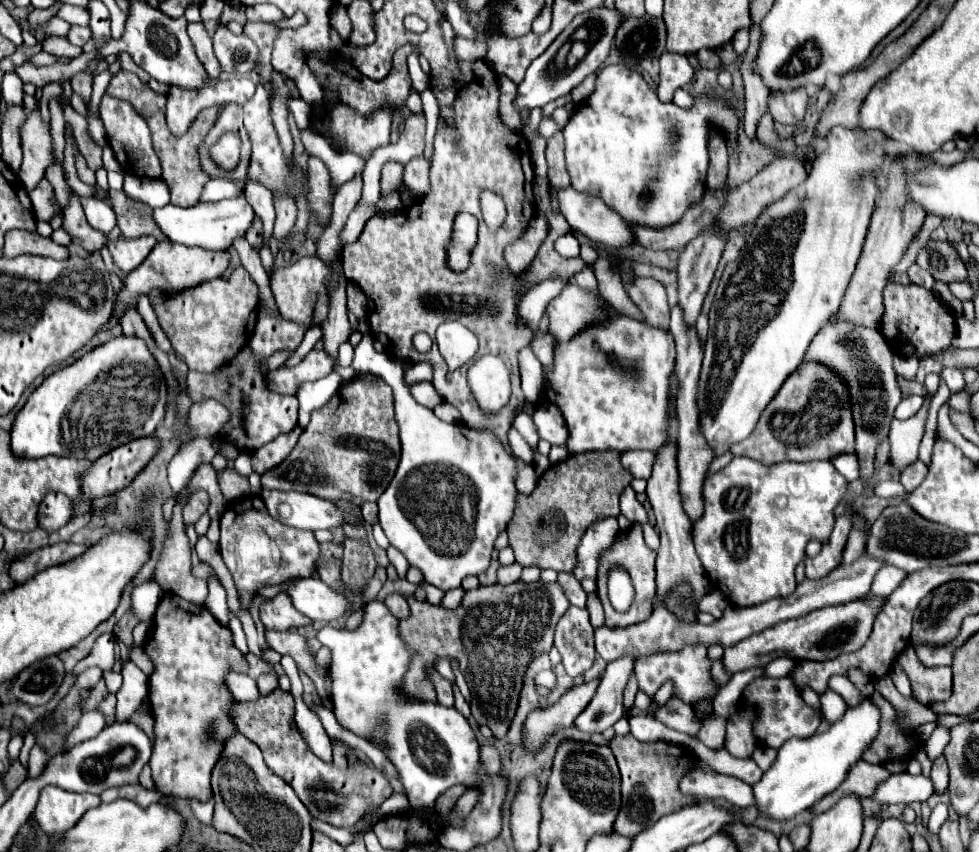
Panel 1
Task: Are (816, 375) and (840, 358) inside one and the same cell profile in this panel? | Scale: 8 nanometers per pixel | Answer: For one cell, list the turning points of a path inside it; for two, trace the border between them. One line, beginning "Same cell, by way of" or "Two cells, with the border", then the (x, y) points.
Two cells, with the border (803, 363), (824, 365), (826, 368), (831, 369), (832, 372), (837, 373), (844, 381), (848, 389), (855, 424), (855, 445)

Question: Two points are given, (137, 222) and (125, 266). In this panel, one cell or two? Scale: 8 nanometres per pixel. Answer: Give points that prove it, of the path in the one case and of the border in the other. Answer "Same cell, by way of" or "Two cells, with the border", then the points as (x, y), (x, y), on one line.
Two cells, with the border (122, 237), (127, 239), (136, 239), (144, 236), (153, 236), (157, 240), (157, 242)

